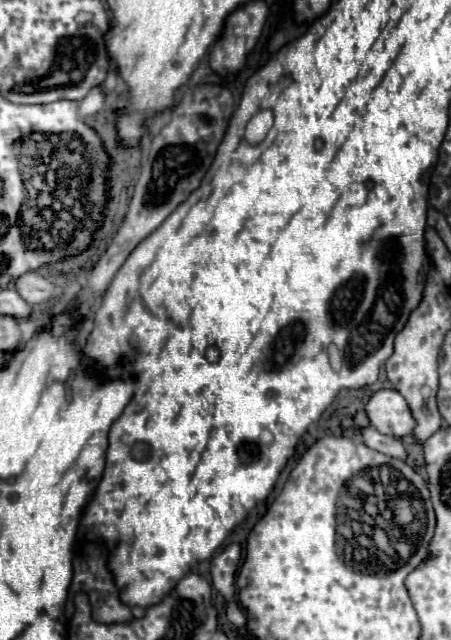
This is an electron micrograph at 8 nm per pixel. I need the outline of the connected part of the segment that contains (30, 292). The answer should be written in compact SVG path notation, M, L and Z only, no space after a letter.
M24 273L20 279L16 279L16 289L18 289L20 297L32 305L46 303L56 293L56 285L46 281L38 273Z

